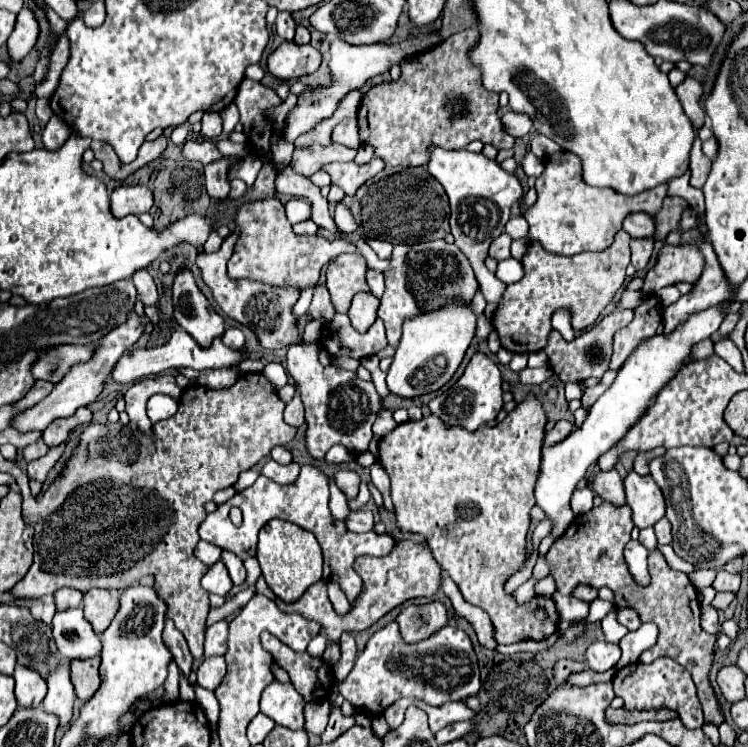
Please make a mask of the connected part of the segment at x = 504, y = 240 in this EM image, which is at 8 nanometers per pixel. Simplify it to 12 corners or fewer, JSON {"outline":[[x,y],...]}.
{"outline":[[502,234],[492,242],[492,256],[496,260],[508,260],[510,234]]}

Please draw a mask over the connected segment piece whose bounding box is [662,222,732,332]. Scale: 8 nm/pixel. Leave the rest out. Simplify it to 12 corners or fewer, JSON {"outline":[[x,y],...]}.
{"outline":[[700,222],[682,232],[680,244],[704,254],[702,276],[678,302],[664,306],[670,332],[688,314],[730,298],[718,258]]}

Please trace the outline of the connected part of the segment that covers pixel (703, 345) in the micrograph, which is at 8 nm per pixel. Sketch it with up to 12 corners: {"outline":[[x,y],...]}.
{"outline":[[702,340],[692,348],[692,360],[710,358],[714,342]]}

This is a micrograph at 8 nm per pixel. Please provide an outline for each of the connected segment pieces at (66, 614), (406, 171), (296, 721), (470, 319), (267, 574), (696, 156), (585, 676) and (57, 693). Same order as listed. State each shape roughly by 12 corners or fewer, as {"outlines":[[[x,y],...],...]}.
{"outlines":[[[82,608],[56,612],[52,634],[62,658],[100,654]],[[386,166],[346,196],[358,230],[390,244],[450,232],[424,166]],[[272,682],[260,712],[278,726],[304,728],[304,700],[292,684]],[[462,300],[404,322],[388,390],[440,390],[474,338]],[[286,520],[260,530],[256,558],[284,602],[322,578],[312,532]],[[694,136],[690,152],[690,184],[702,188],[712,160],[702,154],[702,140]],[[616,668],[604,674],[582,670],[568,676],[570,686],[588,686],[594,682],[610,682]],[[58,664],[48,676],[44,712],[58,716],[58,726],[72,720],[74,688],[70,672]]]}

